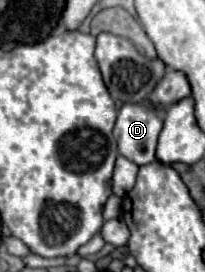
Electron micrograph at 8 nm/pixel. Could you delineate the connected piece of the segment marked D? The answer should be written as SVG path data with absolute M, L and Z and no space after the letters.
M144 100L140 104L124 104L120 108L114 126L114 138L120 154L142 166L156 160L154 152L160 130L162 116L148 100Z

